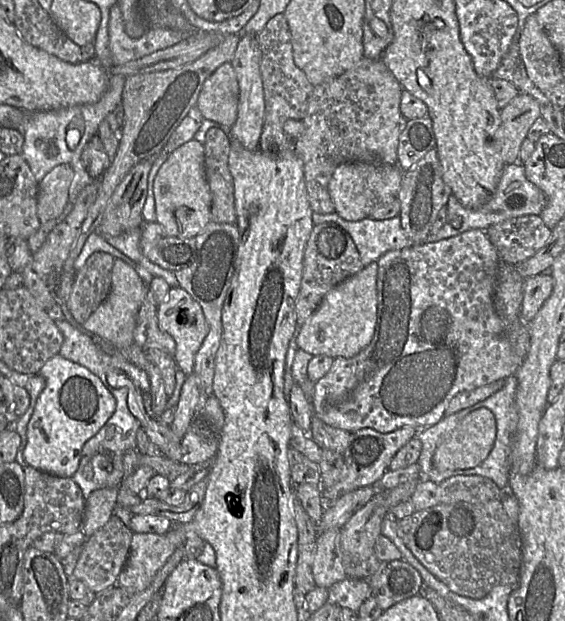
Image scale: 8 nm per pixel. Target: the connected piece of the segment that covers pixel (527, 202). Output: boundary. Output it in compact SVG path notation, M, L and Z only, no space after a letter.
M511 163L504 167L500 181L491 198L482 206L470 209L465 208L453 195L450 196L446 206L447 221L441 229L432 236L426 238L426 242L436 242L456 236L472 229L487 230L491 226L502 221L525 215L540 215L546 205L546 197L525 176L523 164Z

